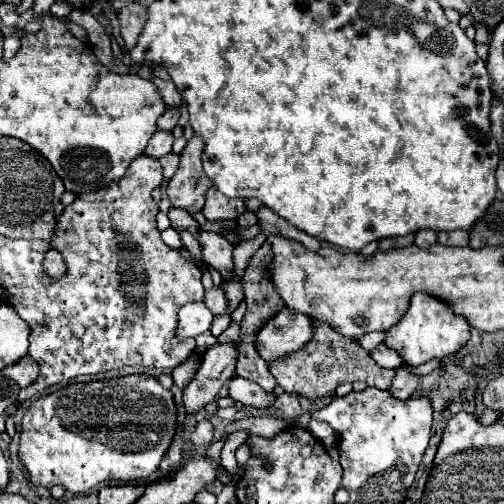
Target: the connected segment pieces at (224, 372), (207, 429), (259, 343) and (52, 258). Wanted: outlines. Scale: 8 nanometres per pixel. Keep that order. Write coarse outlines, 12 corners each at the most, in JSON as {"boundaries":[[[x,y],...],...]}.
{"boundaries":[[[216,342],[184,388],[188,414],[236,374],[236,346]],[[208,420],[196,424],[192,442],[196,446],[214,440],[214,426]],[[288,308],[256,334],[268,364],[312,338],[312,318]],[[56,248],[48,250],[50,276],[64,274],[64,260]]]}

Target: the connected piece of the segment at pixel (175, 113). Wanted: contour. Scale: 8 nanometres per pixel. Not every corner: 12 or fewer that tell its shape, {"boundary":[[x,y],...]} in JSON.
{"boundary":[[166,108],[158,118],[158,130],[172,130],[180,110]]}

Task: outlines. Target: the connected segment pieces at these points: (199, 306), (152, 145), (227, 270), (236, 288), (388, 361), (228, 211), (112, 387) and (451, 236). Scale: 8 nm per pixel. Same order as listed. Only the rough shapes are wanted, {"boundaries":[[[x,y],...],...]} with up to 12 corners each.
{"boundaries":[[[188,302],[178,314],[178,340],[210,330],[214,316],[204,302]],[[156,132],[144,154],[158,160],[172,150],[170,132]],[[216,232],[200,234],[202,254],[224,282],[234,276],[234,246]],[[236,282],[222,286],[230,312],[242,302],[242,288]],[[388,346],[372,350],[372,358],[386,368],[404,364]],[[216,188],[206,194],[202,214],[208,220],[238,218],[240,198],[226,198]],[[148,374],[70,384],[30,404],[32,486],[84,494],[144,480],[176,434]],[[466,230],[440,232],[438,244],[468,246]]]}

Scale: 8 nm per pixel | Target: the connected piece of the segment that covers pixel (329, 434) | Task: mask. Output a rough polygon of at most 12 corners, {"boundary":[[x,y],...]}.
{"boundary":[[310,420],[308,430],[326,450],[336,446],[336,430],[328,422]]}

